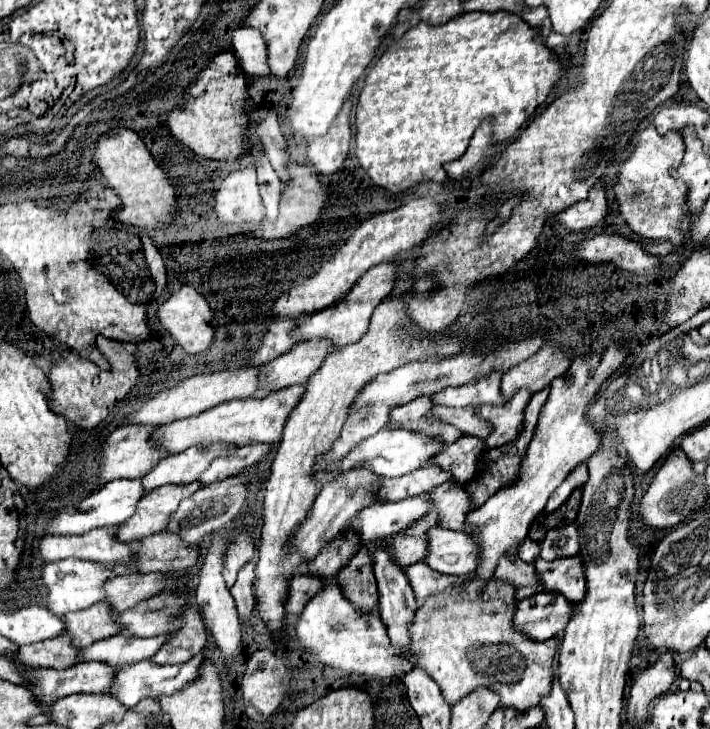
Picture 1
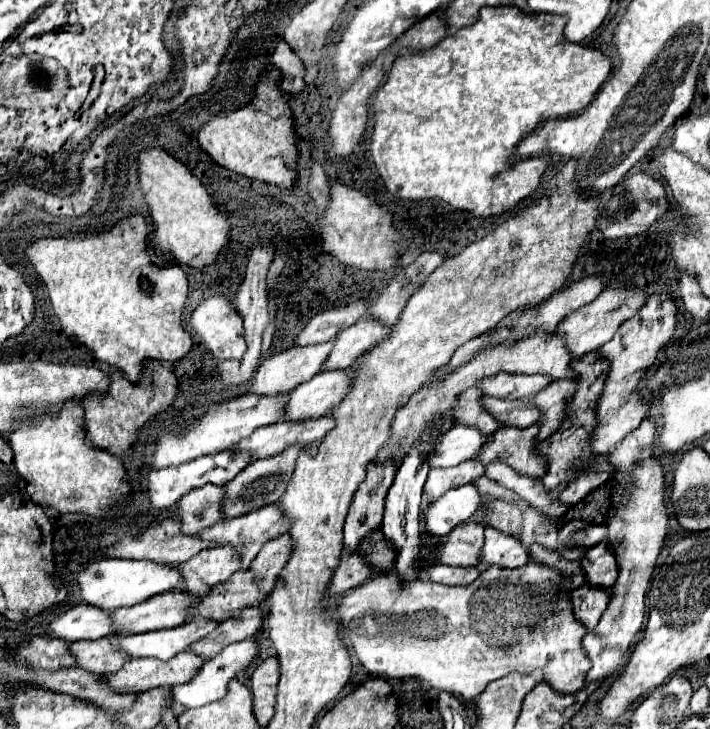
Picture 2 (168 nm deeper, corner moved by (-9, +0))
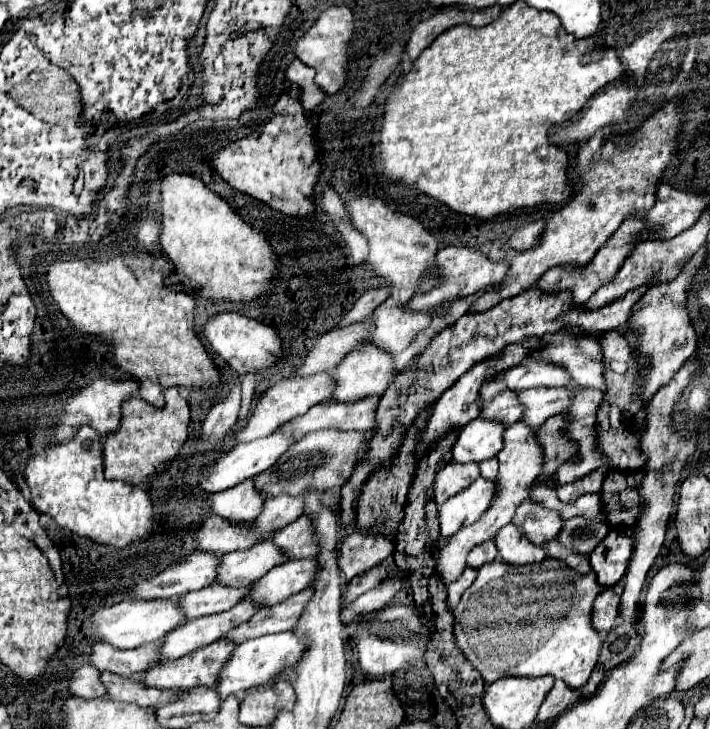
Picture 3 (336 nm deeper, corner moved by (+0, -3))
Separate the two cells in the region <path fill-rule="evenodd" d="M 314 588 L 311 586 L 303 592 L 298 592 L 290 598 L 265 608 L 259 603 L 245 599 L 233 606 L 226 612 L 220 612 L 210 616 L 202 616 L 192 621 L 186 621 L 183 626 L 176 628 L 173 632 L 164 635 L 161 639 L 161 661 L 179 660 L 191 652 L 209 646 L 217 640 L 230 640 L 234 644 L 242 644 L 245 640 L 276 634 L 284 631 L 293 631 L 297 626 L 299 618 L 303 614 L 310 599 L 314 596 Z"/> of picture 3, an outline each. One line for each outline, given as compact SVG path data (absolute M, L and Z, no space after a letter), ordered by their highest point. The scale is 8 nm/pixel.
M311 586L270 608L262 606L261 610L251 616L250 620L233 628L233 631L229 631L225 640L238 645L245 640L267 636L267 634L293 631L306 606L310 603L310 599L314 596L314 592Z
M245 599L226 612L186 621L161 639L161 661L179 660L217 640L225 639L229 631L250 620L261 607L259 603Z

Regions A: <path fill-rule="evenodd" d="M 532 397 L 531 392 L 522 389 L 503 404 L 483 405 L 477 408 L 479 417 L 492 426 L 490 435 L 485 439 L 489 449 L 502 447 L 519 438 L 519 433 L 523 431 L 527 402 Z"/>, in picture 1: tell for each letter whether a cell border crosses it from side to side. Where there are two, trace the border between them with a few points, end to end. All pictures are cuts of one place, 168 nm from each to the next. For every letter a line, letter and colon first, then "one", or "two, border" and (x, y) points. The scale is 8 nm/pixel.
A: one

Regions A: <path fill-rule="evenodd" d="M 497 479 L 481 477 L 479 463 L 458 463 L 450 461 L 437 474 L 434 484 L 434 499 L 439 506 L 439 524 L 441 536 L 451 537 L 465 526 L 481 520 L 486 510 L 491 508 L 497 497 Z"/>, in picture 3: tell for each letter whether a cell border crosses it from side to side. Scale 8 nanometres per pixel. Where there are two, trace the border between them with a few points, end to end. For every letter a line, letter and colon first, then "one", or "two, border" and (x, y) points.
A: two, border (480, 477), (477, 477), (464, 489), (452, 495), (439, 507)

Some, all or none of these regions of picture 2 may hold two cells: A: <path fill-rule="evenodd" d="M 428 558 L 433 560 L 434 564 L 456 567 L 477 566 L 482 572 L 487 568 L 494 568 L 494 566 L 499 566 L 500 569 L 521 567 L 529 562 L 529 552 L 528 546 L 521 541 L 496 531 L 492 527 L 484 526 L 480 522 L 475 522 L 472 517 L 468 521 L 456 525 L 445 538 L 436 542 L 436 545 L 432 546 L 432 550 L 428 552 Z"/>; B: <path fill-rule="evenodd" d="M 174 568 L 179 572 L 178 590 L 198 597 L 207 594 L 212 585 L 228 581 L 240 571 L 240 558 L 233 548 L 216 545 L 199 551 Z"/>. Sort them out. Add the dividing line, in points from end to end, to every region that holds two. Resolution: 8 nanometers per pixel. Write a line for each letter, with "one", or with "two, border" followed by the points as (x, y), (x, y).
A: two, border (485, 526), (482, 547), (479, 550), (479, 556), (475, 562), (476, 565)
B: one

